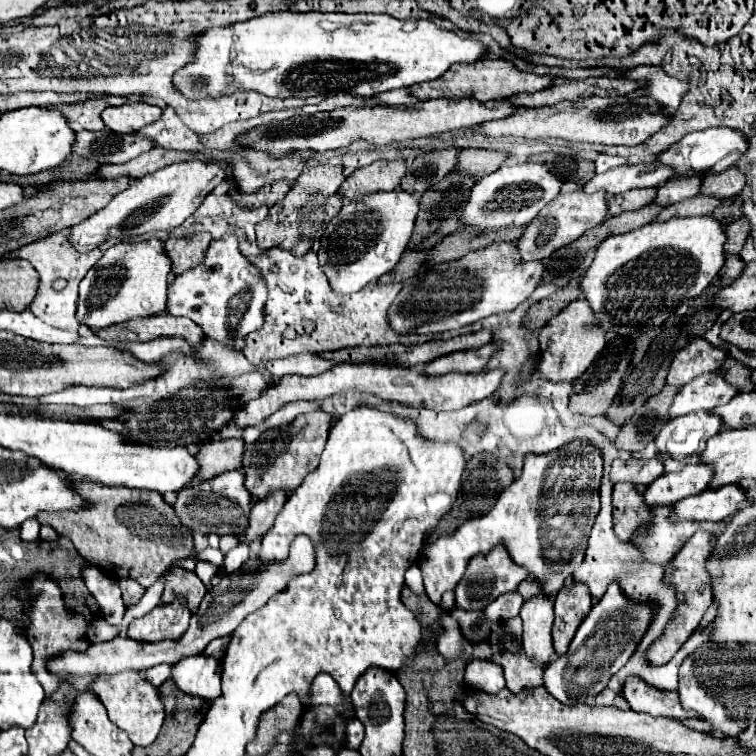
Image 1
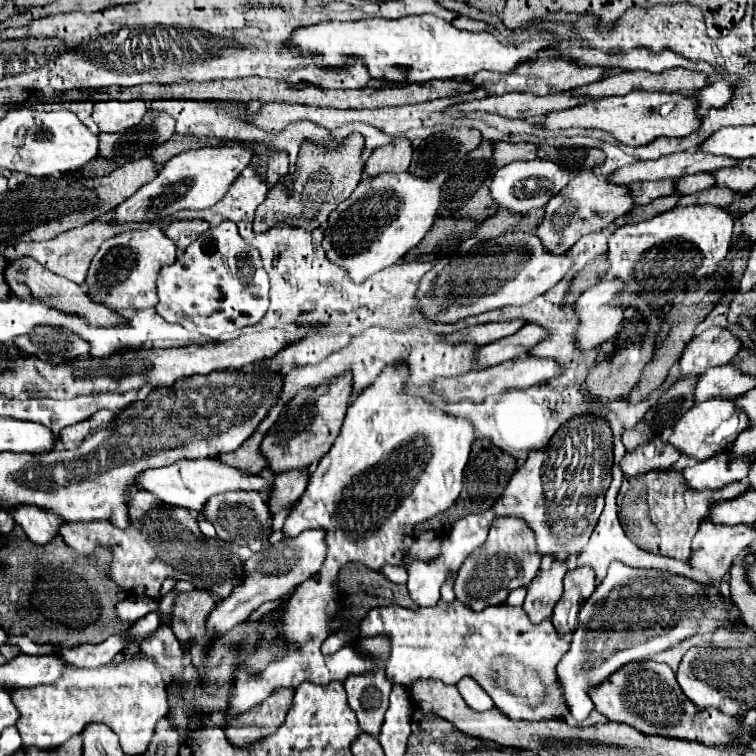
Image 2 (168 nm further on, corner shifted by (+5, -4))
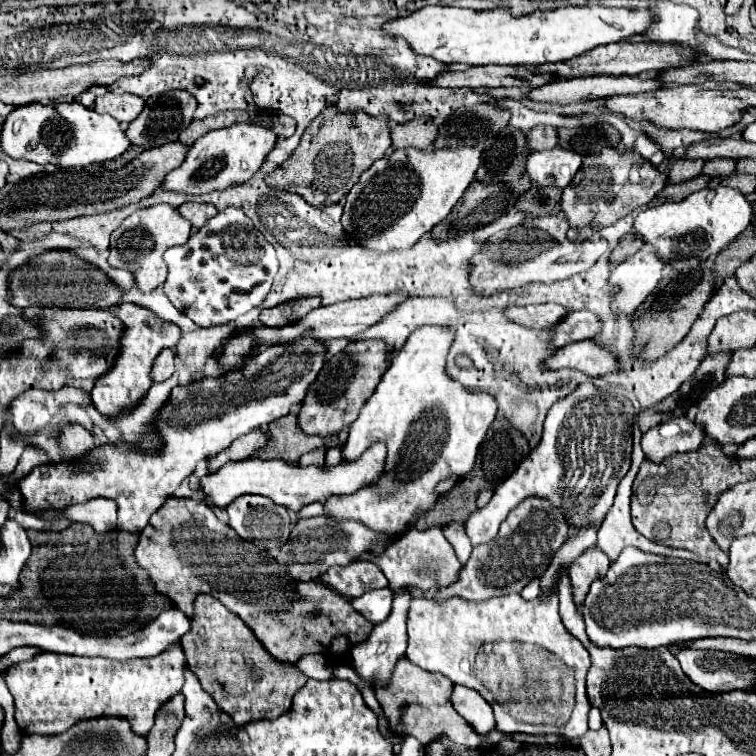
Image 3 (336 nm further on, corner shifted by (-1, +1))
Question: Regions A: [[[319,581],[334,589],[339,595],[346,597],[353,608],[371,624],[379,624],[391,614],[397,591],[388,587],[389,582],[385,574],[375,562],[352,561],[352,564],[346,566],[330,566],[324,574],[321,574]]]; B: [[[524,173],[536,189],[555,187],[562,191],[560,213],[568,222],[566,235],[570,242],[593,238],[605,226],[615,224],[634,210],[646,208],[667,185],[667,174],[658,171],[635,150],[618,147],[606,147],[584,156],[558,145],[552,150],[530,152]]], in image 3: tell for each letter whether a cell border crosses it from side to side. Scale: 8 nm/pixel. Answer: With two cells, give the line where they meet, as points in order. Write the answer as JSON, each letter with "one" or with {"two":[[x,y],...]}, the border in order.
{"A":{"two":[[387,587],[365,591],[349,600]]},"B":{"two":[[583,156],[574,176],[561,190]]}}

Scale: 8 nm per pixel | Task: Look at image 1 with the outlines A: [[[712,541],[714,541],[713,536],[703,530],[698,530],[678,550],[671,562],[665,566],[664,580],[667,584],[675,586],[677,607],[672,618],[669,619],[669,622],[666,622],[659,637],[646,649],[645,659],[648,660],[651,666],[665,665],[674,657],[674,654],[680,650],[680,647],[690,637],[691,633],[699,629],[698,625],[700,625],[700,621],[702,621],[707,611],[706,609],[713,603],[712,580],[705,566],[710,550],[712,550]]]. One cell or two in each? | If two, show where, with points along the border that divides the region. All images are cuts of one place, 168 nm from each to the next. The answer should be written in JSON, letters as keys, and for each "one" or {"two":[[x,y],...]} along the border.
{"A":"one"}

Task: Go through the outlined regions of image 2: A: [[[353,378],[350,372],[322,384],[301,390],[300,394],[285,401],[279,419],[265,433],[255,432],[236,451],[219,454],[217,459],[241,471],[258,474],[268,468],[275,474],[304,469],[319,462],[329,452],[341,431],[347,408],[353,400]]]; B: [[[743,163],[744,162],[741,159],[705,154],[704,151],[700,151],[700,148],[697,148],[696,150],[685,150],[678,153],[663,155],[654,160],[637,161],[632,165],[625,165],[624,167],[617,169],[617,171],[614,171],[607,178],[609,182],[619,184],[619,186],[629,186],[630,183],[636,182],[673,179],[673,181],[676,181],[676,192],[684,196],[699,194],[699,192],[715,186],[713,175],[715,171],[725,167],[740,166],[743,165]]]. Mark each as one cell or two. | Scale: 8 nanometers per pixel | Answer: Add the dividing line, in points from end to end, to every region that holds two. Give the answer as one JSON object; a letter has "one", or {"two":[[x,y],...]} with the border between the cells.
{"A":{"two":[[266,434],[261,440],[260,452],[268,467]]},"B":{"two":[[712,173],[707,171],[693,172],[676,181]]}}

